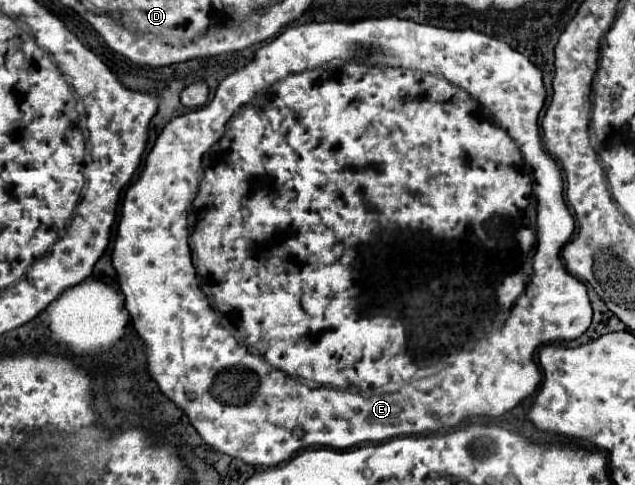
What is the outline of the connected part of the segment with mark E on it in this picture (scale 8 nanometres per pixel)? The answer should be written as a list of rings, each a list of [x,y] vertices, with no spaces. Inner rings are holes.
[[[389,16],[389,18],[371,18],[371,20],[357,20],[357,22],[321,22],[321,24],[317,24],[317,22],[313,22],[313,24],[299,24],[299,26],[289,26],[289,28],[287,28],[287,30],[283,30],[283,32],[281,32],[281,34],[279,34],[279,36],[277,36],[277,38],[275,38],[275,40],[271,40],[271,42],[267,42],[267,44],[263,44],[263,46],[261,46],[261,48],[259,48],[259,50],[257,50],[257,52],[255,52],[255,58],[253,58],[253,60],[251,60],[251,62],[249,62],[249,64],[247,64],[247,66],[243,66],[243,68],[241,68],[241,70],[237,70],[237,72],[233,72],[233,74],[229,74],[229,76],[227,76],[227,78],[225,78],[225,80],[221,80],[221,84],[219,84],[219,86],[217,86],[217,92],[215,92],[215,96],[213,96],[213,100],[211,100],[211,102],[207,102],[207,104],[205,104],[205,106],[203,106],[203,108],[197,108],[197,110],[191,110],[191,111],[189,111],[189,112],[187,112],[187,113],[185,113],[185,114],[181,114],[181,116],[177,116],[177,118],[173,118],[173,120],[171,120],[171,121],[170,121],[170,122],[169,122],[169,123],[168,123],[168,124],[167,124],[167,125],[166,125],[166,126],[165,126],[165,127],[164,127],[164,128],[163,128],[163,130],[161,130],[161,134],[159,134],[159,136],[157,136],[157,140],[155,140],[155,144],[153,144],[153,148],[151,148],[151,152],[149,152],[149,154],[147,154],[147,158],[145,158],[145,164],[143,164],[143,170],[141,170],[141,174],[139,174],[139,178],[137,178],[137,182],[135,182],[135,184],[131,184],[131,186],[129,186],[129,188],[127,188],[127,190],[125,190],[125,198],[123,198],[123,206],[121,206],[121,218],[119,218],[119,226],[117,226],[117,236],[115,236],[115,244],[113,244],[113,254],[111,254],[111,260],[113,260],[113,268],[115,268],[115,270],[117,270],[117,282],[119,282],[119,288],[121,288],[121,292],[123,292],[123,294],[125,294],[125,308],[127,308],[127,310],[129,310],[129,314],[131,314],[131,320],[133,320],[133,326],[135,326],[135,330],[137,330],[137,334],[139,334],[139,338],[141,338],[141,340],[143,340],[143,344],[145,344],[145,348],[147,348],[147,350],[145,350],[145,352],[147,352],[147,372],[149,372],[149,376],[151,376],[151,378],[153,378],[153,380],[155,380],[155,382],[157,382],[157,386],[159,386],[159,390],[161,390],[161,392],[163,392],[163,394],[165,394],[165,396],[167,396],[167,398],[169,398],[169,400],[171,400],[171,402],[175,402],[175,406],[177,406],[177,408],[181,408],[181,410],[183,410],[183,412],[185,412],[185,414],[187,414],[187,418],[189,418],[189,422],[191,422],[191,426],[193,426],[193,428],[195,428],[195,430],[197,430],[197,432],[199,432],[199,436],[201,436],[201,438],[203,438],[203,440],[205,440],[205,442],[207,442],[207,444],[209,444],[209,446],[211,446],[211,448],[215,448],[215,450],[219,450],[219,452],[223,452],[223,454],[227,454],[227,456],[231,456],[231,458],[239,458],[239,460],[243,460],[243,462],[245,462],[245,464],[253,464],[253,466],[277,466],[277,464],[281,464],[281,462],[285,462],[285,460],[289,460],[289,458],[291,458],[291,456],[293,456],[293,454],[295,454],[295,452],[297,452],[297,450],[305,450],[305,448],[311,448],[311,446],[329,446],[329,448],[339,448],[339,450],[347,450],[347,448],[353,448],[353,446],[359,446],[359,444],[363,444],[363,442],[383,442],[383,440],[389,440],[389,438],[395,438],[395,436],[409,436],[409,434],[411,434],[411,436],[425,436],[425,434],[435,434],[435,432],[439,432],[439,430],[443,430],[443,428],[455,428],[455,426],[459,426],[459,424],[461,424],[461,422],[463,422],[463,420],[467,420],[467,418],[473,418],[473,416],[491,416],[491,418],[497,418],[497,416],[501,416],[501,414],[505,414],[505,412],[509,412],[509,410],[511,410],[511,408],[515,408],[515,406],[517,406],[517,404],[519,404],[519,402],[521,402],[521,400],[523,400],[523,398],[527,398],[527,396],[531,396],[531,395],[533,395],[533,394],[534,394],[534,393],[535,393],[535,392],[536,392],[536,391],[537,391],[537,389],[538,389],[538,387],[539,387],[539,385],[540,385],[540,384],[541,384],[541,381],[542,381],[542,374],[541,374],[541,371],[540,371],[540,369],[539,369],[539,366],[538,366],[538,365],[537,365],[537,364],[535,364],[535,362],[533,362],[533,352],[535,352],[535,348],[537,348],[537,346],[541,346],[541,344],[545,344],[545,342],[559,342],[559,340],[573,340],[573,338],[579,338],[579,336],[581,336],[581,334],[583,334],[583,332],[585,332],[585,330],[587,330],[587,328],[589,328],[589,324],[591,324],[591,316],[593,316],[593,312],[591,312],[591,302],[589,302],[589,298],[587,298],[587,288],[585,288],[585,284],[583,284],[583,282],[581,282],[581,280],[577,280],[577,278],[575,278],[575,276],[573,276],[573,274],[569,274],[569,272],[567,272],[567,270],[565,270],[565,266],[563,266],[563,262],[561,262],[561,248],[563,248],[563,246],[565,246],[565,244],[567,244],[567,242],[569,242],[569,238],[571,238],[571,234],[573,234],[573,230],[575,230],[575,222],[573,222],[573,216],[571,216],[571,212],[569,212],[569,208],[567,208],[567,206],[565,206],[565,200],[563,200],[563,180],[561,180],[561,170],[559,170],[559,166],[557,166],[557,162],[555,162],[555,160],[553,160],[553,158],[551,158],[551,156],[549,156],[549,154],[547,154],[547,152],[545,152],[545,148],[543,148],[543,142],[541,142],[541,136],[539,136],[539,124],[537,124],[537,120],[539,120],[539,110],[541,110],[541,108],[543,108],[543,104],[545,104],[545,96],[547,96],[547,92],[545,92],[545,86],[543,86],[543,78],[541,78],[541,70],[539,70],[539,68],[537,68],[537,66],[533,66],[533,64],[531,64],[531,62],[529,62],[529,60],[527,60],[527,58],[525,58],[525,56],[523,56],[523,54],[519,54],[519,52],[515,52],[515,50],[513,50],[513,48],[509,48],[509,46],[507,46],[507,44],[505,44],[505,42],[501,42],[501,40],[497,40],[497,38],[489,38],[489,36],[485,36],[485,34],[481,34],[481,32],[475,32],[475,30],[445,30],[445,28],[435,28],[435,26],[429,26],[429,24],[417,24],[417,22],[411,22],[411,20],[401,20],[401,18],[395,18],[395,16]],[[333,58],[341,58],[341,60],[339,60],[339,61],[338,61],[338,60],[337,60],[337,62],[336,62],[336,63],[334,63],[334,64],[327,64],[327,62],[331,62],[331,60],[333,60]],[[261,128],[265,128],[265,132],[269,132],[269,136],[277,136],[277,140],[265,140],[265,136],[261,136]],[[533,194],[535,194],[535,200],[537,200],[537,222],[535,222],[535,226],[537,226],[537,238],[535,238],[535,228],[533,228],[533,216],[535,216],[535,206],[533,206]],[[190,234],[191,234],[191,240],[193,240],[193,252],[195,252],[195,267],[194,267],[194,265],[193,265],[193,262],[192,262],[192,259],[191,259],[191,258],[192,258],[192,257],[191,257],[191,255],[192,255],[192,250],[191,250],[191,248],[190,248],[190,246],[189,246],[189,243],[190,243]],[[487,238],[489,238],[489,240],[491,240],[491,246],[485,246],[485,242],[481,242],[481,252],[479,252],[479,242],[477,242],[477,240],[487,240]],[[467,240],[469,240],[469,242],[471,242],[471,244],[473,244],[473,240],[475,240],[475,244],[477,244],[477,246],[471,246],[471,248],[473,248],[473,250],[471,250],[471,252],[469,252],[469,250],[463,250],[463,248],[465,248],[465,242],[467,242]],[[533,248],[535,248],[535,256],[533,256],[533,276],[531,276],[531,278],[529,278],[529,284],[527,284],[527,290],[525,290],[525,292],[523,292],[523,296],[521,296],[521,298],[518,298],[518,299],[517,299],[517,300],[516,300],[516,301],[515,301],[515,304],[513,304],[513,306],[511,306],[511,308],[509,308],[509,310],[501,310],[501,306],[499,306],[499,304],[497,304],[497,302],[495,302],[495,288],[497,288],[497,286],[499,286],[499,280],[501,280],[501,276],[503,276],[503,274],[509,274],[509,272],[517,272],[517,270],[521,270],[521,268],[523,268],[523,264],[525,264],[525,260],[527,260],[527,258],[529,258],[529,256],[527,256],[527,254],[529,254],[529,252],[531,252],[531,250],[533,250]],[[361,288],[365,288],[365,294],[363,294],[363,296],[365,296],[365,304],[369,304],[369,305],[368,305],[368,306],[367,306],[367,307],[366,307],[366,306],[365,306],[365,304],[357,304],[357,296],[361,296]],[[429,292],[443,292],[443,312],[429,312]],[[215,308],[217,308],[217,310],[219,310],[219,312],[221,312],[221,314],[223,314],[223,316],[225,316],[225,318],[227,318],[227,320],[229,320],[229,322],[231,322],[231,326],[233,326],[233,328],[235,328],[235,338],[237,338],[237,340],[241,340],[241,342],[243,342],[243,344],[245,344],[245,346],[247,346],[247,348],[253,348],[253,350],[257,350],[257,352],[259,352],[259,354],[263,354],[263,358],[265,358],[265,360],[267,360],[267,362],[269,362],[269,364],[271,364],[271,366],[273,366],[273,368],[269,368],[269,364],[265,364],[265,360],[261,360],[261,356],[249,356],[249,352],[245,352],[245,348],[241,348],[241,344],[237,344],[237,340],[236,340],[236,339],[235,339],[235,338],[234,338],[234,335],[233,335],[233,331],[230,331],[230,330],[229,330],[229,329],[227,329],[227,328],[224,328],[224,327],[223,327],[223,326],[221,326],[221,324],[220,324],[220,316],[219,316],[219,315],[218,315],[218,314],[219,314],[219,313],[218,313],[218,311],[215,311]],[[425,316],[429,316],[429,328],[425,328],[425,332],[430,332],[430,335],[434,335],[434,332],[437,332],[437,334],[439,334],[439,336],[441,336],[441,338],[439,338],[439,339],[438,339],[438,338],[436,338],[436,337],[435,337],[435,338],[434,338],[434,336],[432,336],[432,337],[433,337],[433,338],[432,338],[432,339],[430,339],[430,340],[426,340],[426,339],[421,339],[421,324],[425,324]],[[285,374],[289,374],[289,376],[297,376],[297,378],[303,378],[303,380],[309,380],[309,382],[315,382],[315,384],[319,384],[319,388],[309,388],[309,386],[307,386],[307,384],[305,384],[305,382],[301,382],[301,380],[297,380],[297,378],[289,378],[289,376],[285,376]]]

